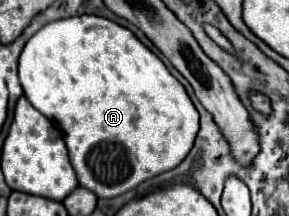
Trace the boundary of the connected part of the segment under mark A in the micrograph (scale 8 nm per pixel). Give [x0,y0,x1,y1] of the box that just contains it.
[19,16,199,198]

